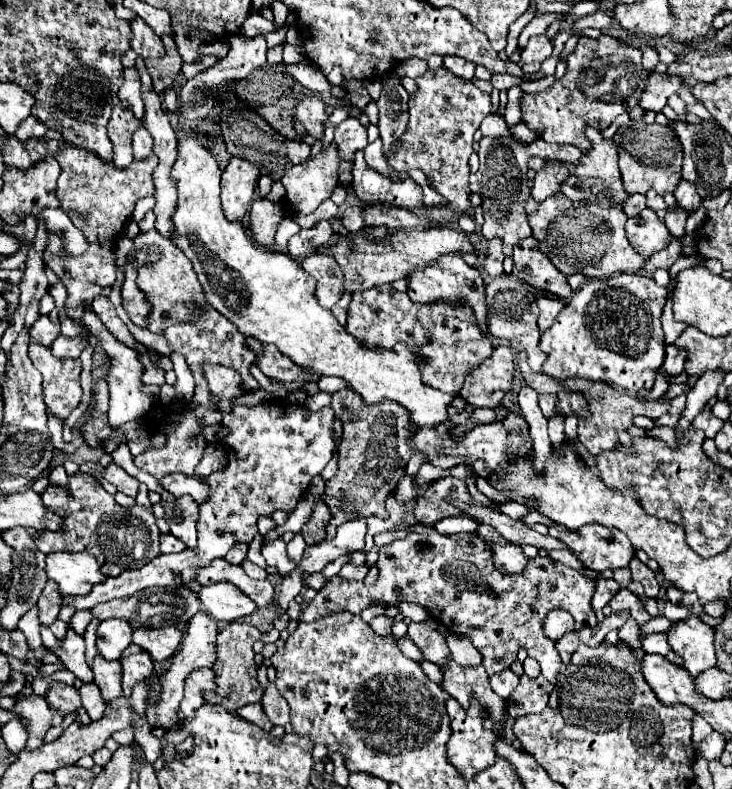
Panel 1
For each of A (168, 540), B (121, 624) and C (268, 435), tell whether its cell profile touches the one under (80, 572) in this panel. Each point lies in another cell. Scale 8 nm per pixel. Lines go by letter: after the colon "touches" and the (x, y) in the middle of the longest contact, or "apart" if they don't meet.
A: apart
B: apart
C: touches (86, 592)

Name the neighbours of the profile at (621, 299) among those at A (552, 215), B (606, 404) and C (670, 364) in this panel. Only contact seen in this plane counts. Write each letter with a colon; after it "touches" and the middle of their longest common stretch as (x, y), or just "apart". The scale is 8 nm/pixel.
A: touches (613, 275)
B: touches (574, 378)
C: touches (664, 356)

